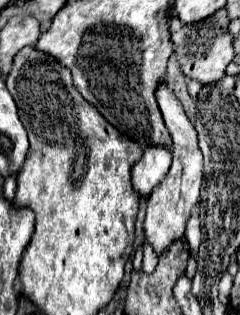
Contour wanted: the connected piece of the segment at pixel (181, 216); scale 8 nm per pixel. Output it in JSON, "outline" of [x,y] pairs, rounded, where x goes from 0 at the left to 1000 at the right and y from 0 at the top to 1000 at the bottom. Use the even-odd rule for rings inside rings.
{"outline":[[[671,260],[654,279],[654,330],[671,343],[688,400],[713,419],[721,514],[713,514],[713,533],[704,533],[688,571],[663,578],[621,622],[596,724],[604,724],[613,768],[638,781],[638,794],[654,806],[671,806],[671,800],[688,800],[688,787],[704,787],[704,775],[721,762],[763,756],[771,711],[796,686],[796,667],[829,641],[829,603],[846,584],[846,489],[829,470],[829,444],[821,444],[821,419],[813,419],[804,387],[779,375],[746,311],[729,305],[729,292],[704,279],[696,260]]]}

